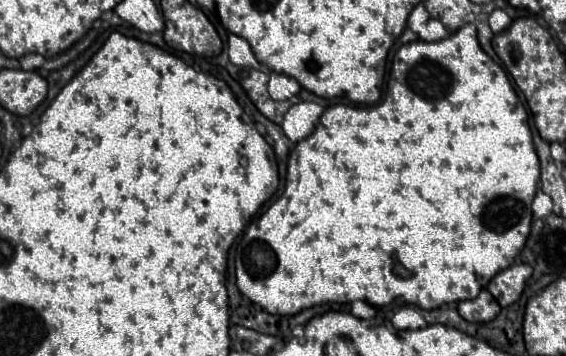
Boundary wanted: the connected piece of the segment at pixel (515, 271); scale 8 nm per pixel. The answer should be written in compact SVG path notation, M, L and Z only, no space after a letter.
M511 265L507 269L503 269L501 273L497 273L487 289L489 293L499 301L501 307L507 307L511 303L517 303L523 295L523 287L525 281L531 277L531 267L529 265Z

